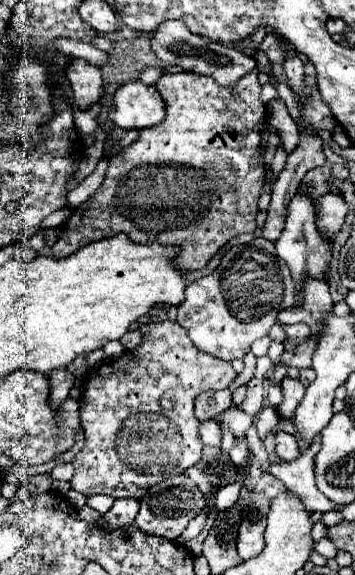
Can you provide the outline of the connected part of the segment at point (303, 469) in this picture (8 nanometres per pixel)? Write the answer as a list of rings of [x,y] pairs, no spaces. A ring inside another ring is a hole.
[[[320,435],[314,439],[310,451],[306,451],[292,463],[270,465],[270,473],[278,477],[290,493],[298,495],[298,499],[308,511],[328,511],[328,501],[324,499],[324,495],[320,495],[318,487],[314,485],[314,457],[318,449],[320,449]]]

